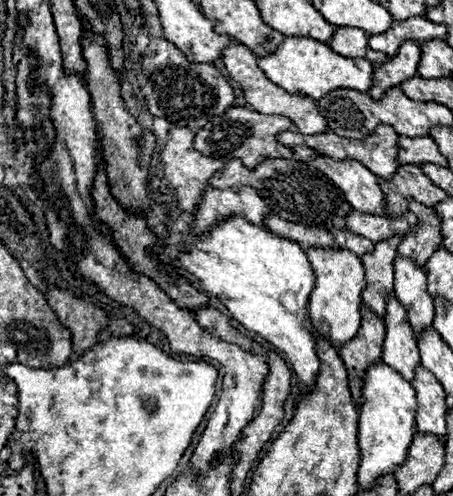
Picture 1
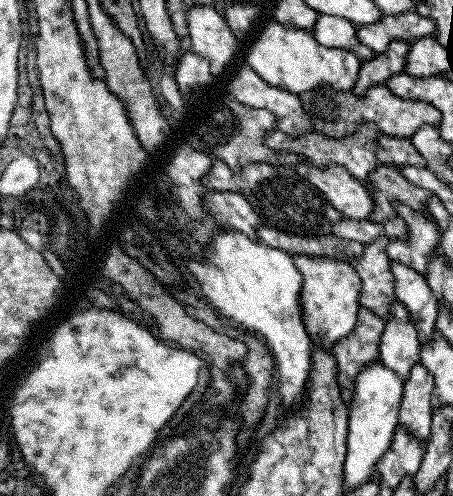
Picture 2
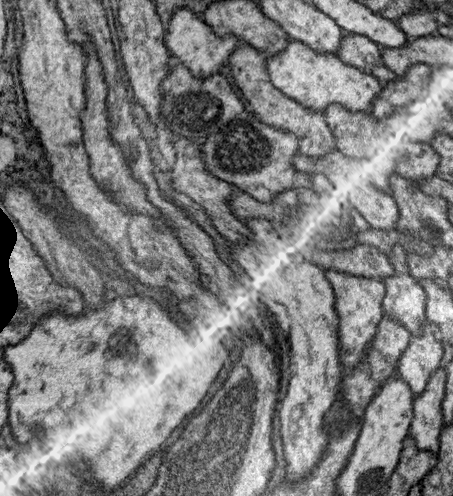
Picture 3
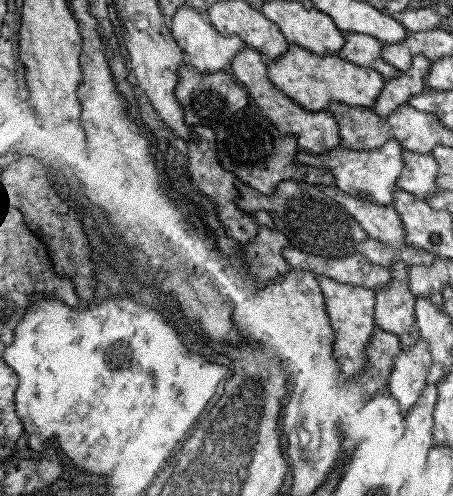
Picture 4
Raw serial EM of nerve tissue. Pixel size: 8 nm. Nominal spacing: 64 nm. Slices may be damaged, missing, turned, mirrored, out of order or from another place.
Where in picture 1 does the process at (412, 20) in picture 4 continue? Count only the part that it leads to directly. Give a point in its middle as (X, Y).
(404, 5)

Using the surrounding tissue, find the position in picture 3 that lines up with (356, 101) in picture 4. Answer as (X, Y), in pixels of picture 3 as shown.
(356, 106)

